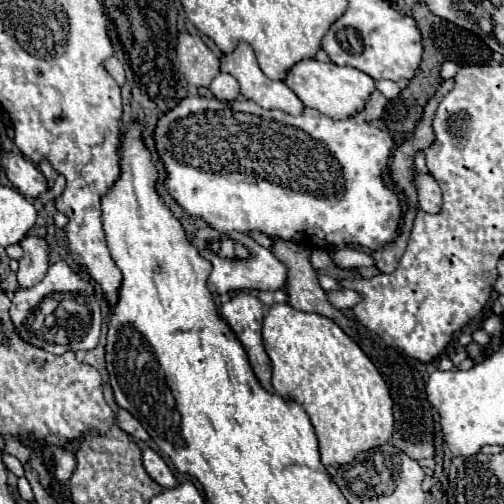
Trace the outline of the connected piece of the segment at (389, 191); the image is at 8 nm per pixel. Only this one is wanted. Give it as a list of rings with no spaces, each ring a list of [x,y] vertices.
[[[378,90],[362,112],[346,120],[332,120],[312,108],[306,108],[300,116],[290,116],[282,110],[264,110],[252,100],[242,100],[240,108],[234,104],[188,96],[174,110],[166,112],[156,126],[156,150],[168,172],[166,186],[190,216],[206,220],[224,234],[234,230],[242,234],[262,232],[270,238],[322,250],[362,246],[374,252],[396,240],[402,204],[394,186],[386,182],[394,142],[388,132],[370,126],[370,120],[378,120],[388,104]]]

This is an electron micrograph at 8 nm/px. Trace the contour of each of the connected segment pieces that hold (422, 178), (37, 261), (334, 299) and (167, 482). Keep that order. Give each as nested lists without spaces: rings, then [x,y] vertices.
[[[418,174],[416,184],[418,184],[420,208],[428,214],[438,214],[438,210],[442,210],[442,190],[440,190],[438,182],[432,176]]]
[[[28,234],[20,242],[24,256],[20,258],[20,268],[18,268],[18,282],[22,288],[30,288],[38,284],[48,270],[48,260],[50,260],[50,246],[46,236],[32,236]]]
[[[340,290],[340,292],[330,292],[328,294],[330,303],[339,309],[352,308],[362,300],[362,294],[358,294],[356,290]]]
[[[152,448],[142,450],[142,464],[144,464],[144,470],[150,474],[150,478],[158,482],[162,488],[174,488],[178,484],[170,468],[166,466],[166,462]]]

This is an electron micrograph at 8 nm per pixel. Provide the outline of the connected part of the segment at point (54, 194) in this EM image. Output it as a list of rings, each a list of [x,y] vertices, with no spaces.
[[[58,174],[56,180],[54,180],[54,186],[40,198],[40,202],[42,202],[42,204],[46,204],[46,202],[54,202],[54,200],[64,192],[64,188],[66,188],[66,178],[62,178],[62,174]]]

